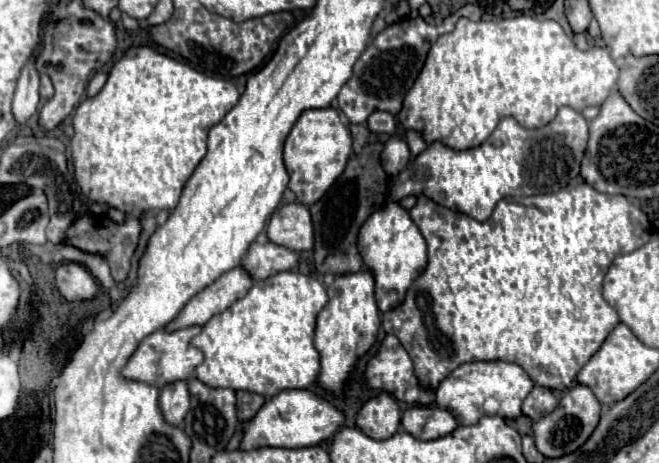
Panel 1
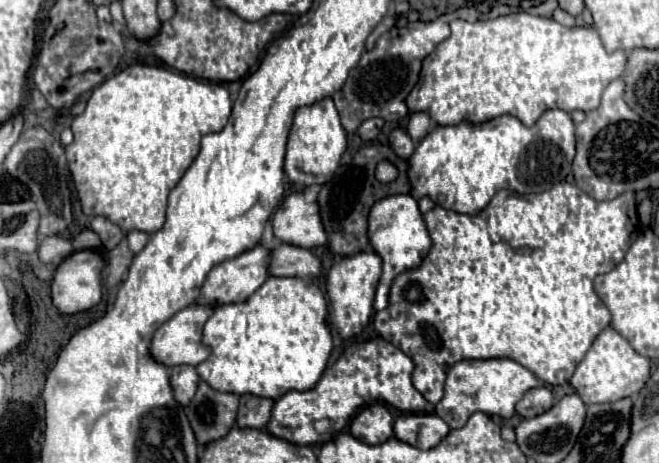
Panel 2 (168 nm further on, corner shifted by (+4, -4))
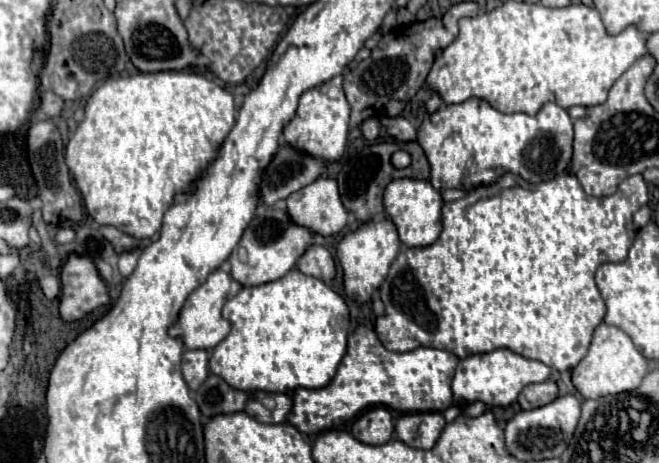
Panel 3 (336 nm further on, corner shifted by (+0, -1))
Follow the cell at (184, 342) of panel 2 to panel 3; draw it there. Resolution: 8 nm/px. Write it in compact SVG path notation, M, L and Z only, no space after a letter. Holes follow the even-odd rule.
M215 269L207 277L207 281L203 285L199 285L187 297L187 301L179 313L179 321L175 323L175 329L171 329L171 333L175 333L175 337L183 337L187 349L213 349L231 331L231 323L221 315L221 309L241 289L243 289L243 285L237 283L229 271Z

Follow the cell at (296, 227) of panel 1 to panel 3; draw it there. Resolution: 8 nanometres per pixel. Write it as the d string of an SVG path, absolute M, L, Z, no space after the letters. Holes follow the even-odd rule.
M319 177L287 199L287 211L297 225L317 235L335 235L347 225L347 209L341 201L337 181Z

